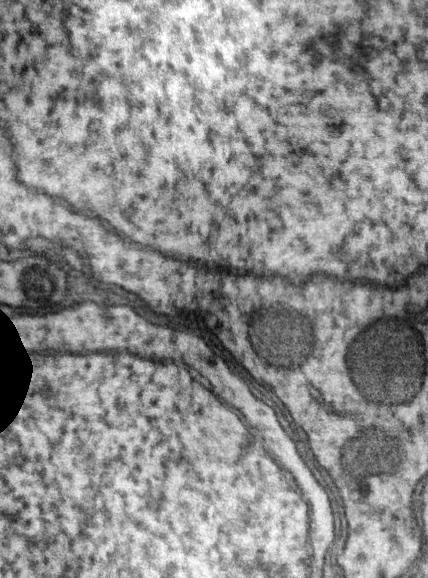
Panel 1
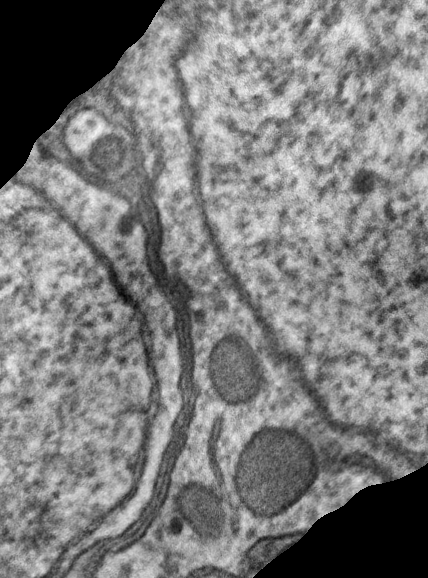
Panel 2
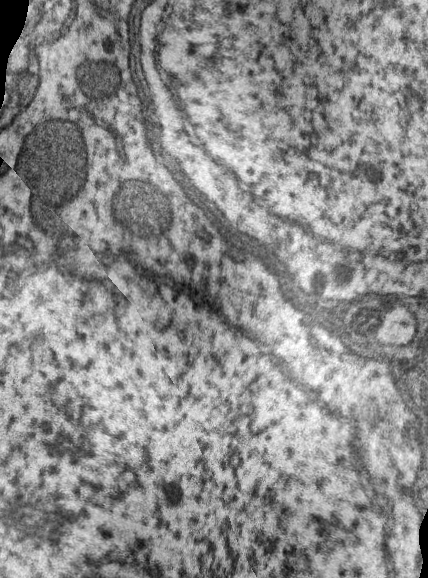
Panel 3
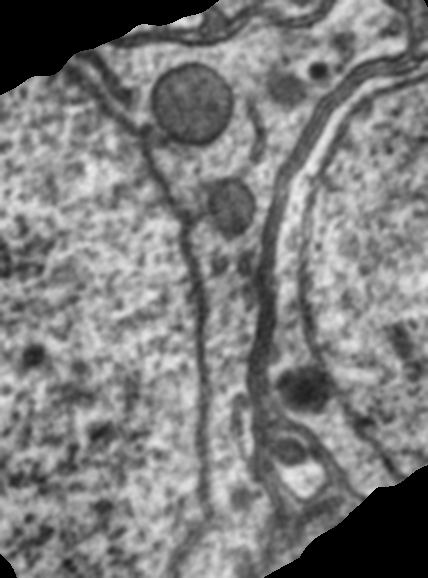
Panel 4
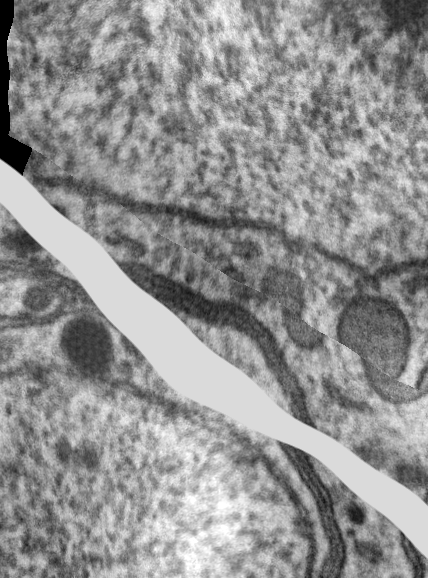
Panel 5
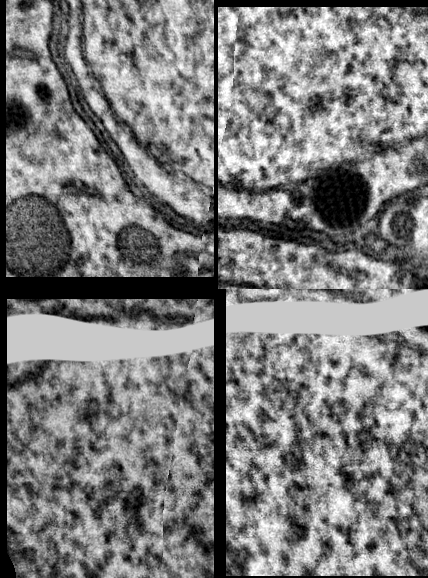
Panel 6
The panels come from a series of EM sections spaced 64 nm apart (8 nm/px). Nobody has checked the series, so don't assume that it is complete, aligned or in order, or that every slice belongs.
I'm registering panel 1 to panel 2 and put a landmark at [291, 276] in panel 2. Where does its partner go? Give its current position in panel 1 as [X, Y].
[251, 218]

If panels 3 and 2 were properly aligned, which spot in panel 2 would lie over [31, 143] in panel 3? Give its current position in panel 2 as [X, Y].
[279, 505]

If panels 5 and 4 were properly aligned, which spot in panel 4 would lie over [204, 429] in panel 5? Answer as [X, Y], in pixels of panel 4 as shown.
[312, 236]

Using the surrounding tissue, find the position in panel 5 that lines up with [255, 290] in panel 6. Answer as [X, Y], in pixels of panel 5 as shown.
[201, 204]

